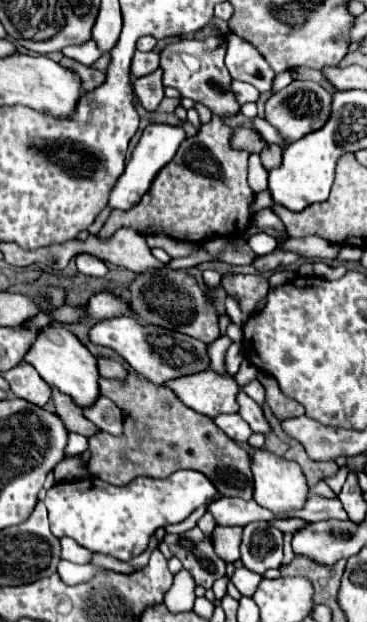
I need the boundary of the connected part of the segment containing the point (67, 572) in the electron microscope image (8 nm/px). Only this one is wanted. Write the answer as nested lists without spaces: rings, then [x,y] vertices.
[[[63,560],[63,562],[59,564],[59,568],[57,568],[59,576],[61,576],[67,584],[79,584],[79,582],[91,580],[95,574],[99,574],[99,572],[103,572],[103,570],[105,570],[105,568],[99,568],[99,566],[95,566],[95,564],[83,564],[83,566],[79,566],[79,564],[71,564],[71,562],[67,562],[67,560]]]

